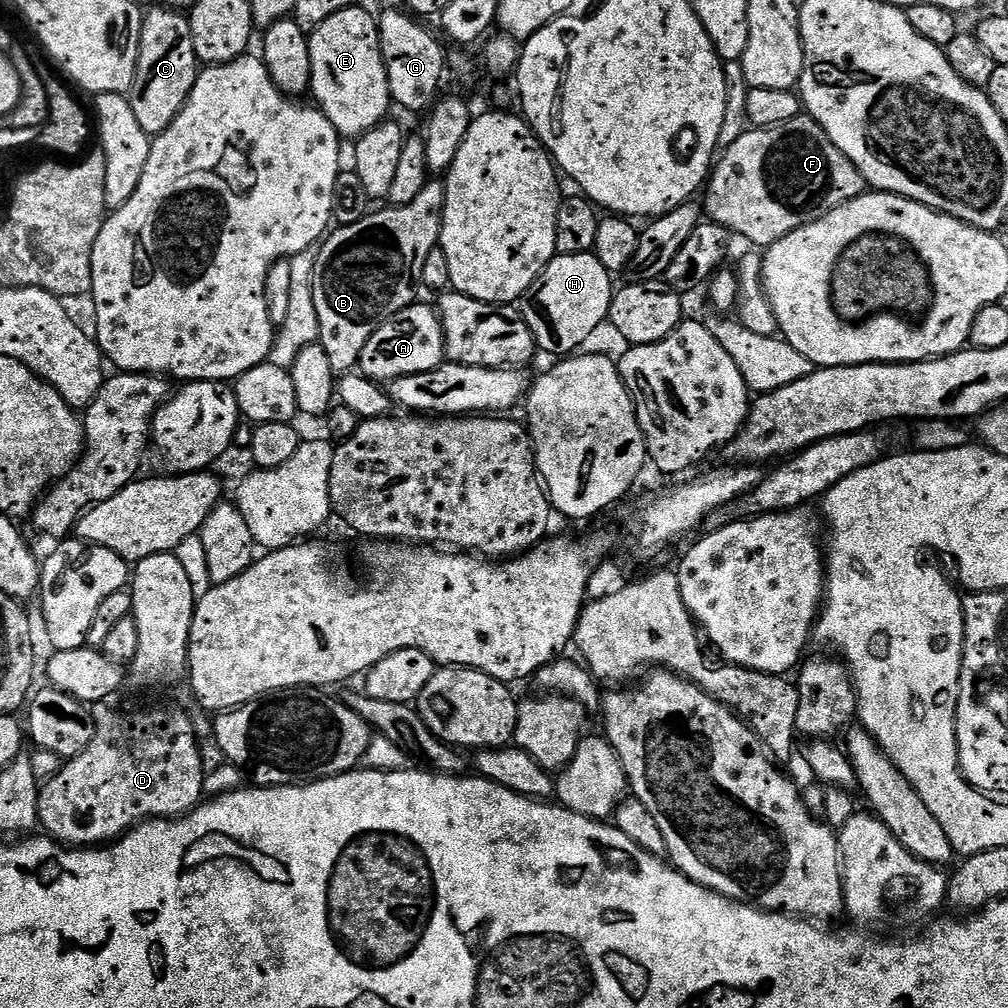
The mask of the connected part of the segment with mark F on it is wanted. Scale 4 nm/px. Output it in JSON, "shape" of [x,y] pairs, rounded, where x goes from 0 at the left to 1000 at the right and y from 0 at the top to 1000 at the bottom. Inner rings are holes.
{"shape":[[[795,113],[776,121],[776,125],[746,127],[728,145],[717,148],[700,180],[696,206],[703,219],[760,248],[780,232],[819,216],[823,208],[831,208],[858,189],[857,178],[847,161],[823,141],[812,121]]]}

